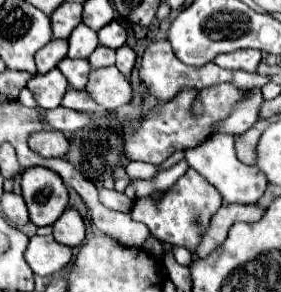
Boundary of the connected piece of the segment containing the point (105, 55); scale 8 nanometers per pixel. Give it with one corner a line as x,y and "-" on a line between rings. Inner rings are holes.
98,45
96,49
94,49
94,53
88,57
88,61
90,61
90,65
92,67
110,67
110,65
114,65
114,49
108,49
108,47
102,47
102,45

